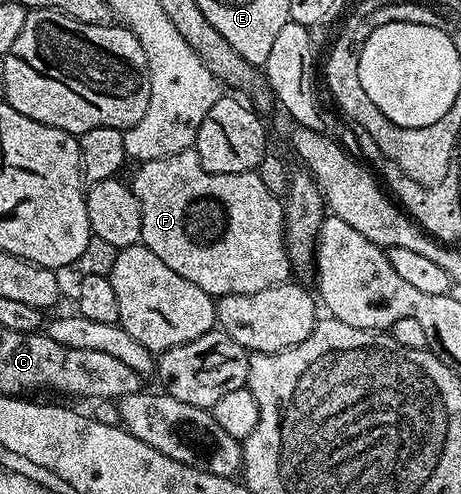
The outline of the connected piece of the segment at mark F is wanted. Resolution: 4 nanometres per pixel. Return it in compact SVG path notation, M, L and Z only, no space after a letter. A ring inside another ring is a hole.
M194 149L173 153L169 157L157 157L157 161L139 163L136 168L135 180L130 180L129 186L141 205L141 242L144 247L149 248L153 253L157 253L157 257L161 257L161 261L165 261L165 265L169 265L169 269L173 269L173 273L177 273L177 277L185 277L185 281L193 281L193 285L205 289L205 293L209 293L213 297L261 293L261 289L276 287L292 278L293 268L287 256L287 246L283 240L283 203L280 196L274 195L269 189L265 189L258 173L255 171L209 173L201 165Z

